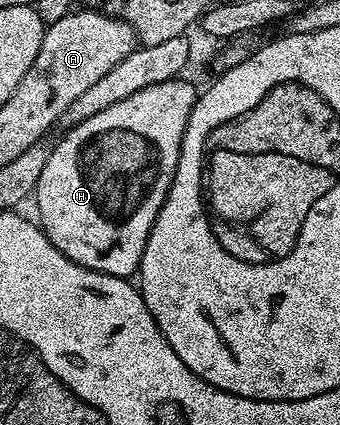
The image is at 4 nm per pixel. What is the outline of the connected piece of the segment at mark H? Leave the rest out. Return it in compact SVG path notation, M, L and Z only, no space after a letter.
M180 76L171 80L165 80L161 84L153 84L149 88L141 88L139 92L133 92L133 96L125 96L125 100L117 100L117 104L109 104L109 108L101 108L93 116L81 120L75 126L66 131L67 134L59 143L51 146L51 155L41 171L41 180L37 180L33 203L39 209L38 225L41 227L43 235L53 244L57 252L64 255L69 260L84 266L87 270L96 270L109 276L130 279L138 271L139 261L145 252L145 244L157 216L167 199L169 188L173 184L173 176L177 172L177 164L181 156L181 144L183 143L183 133L187 127L187 121L191 115L191 109L195 107L197 89L191 82L186 82L186 77Z

